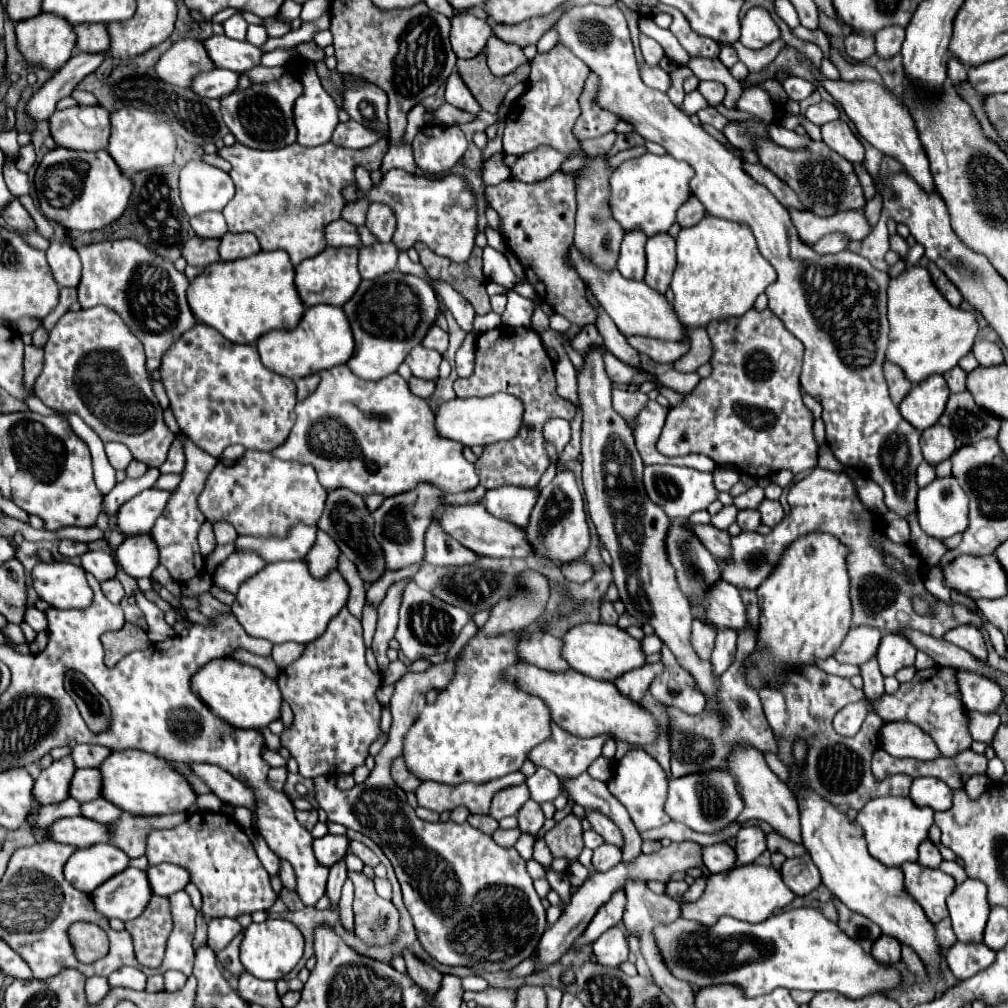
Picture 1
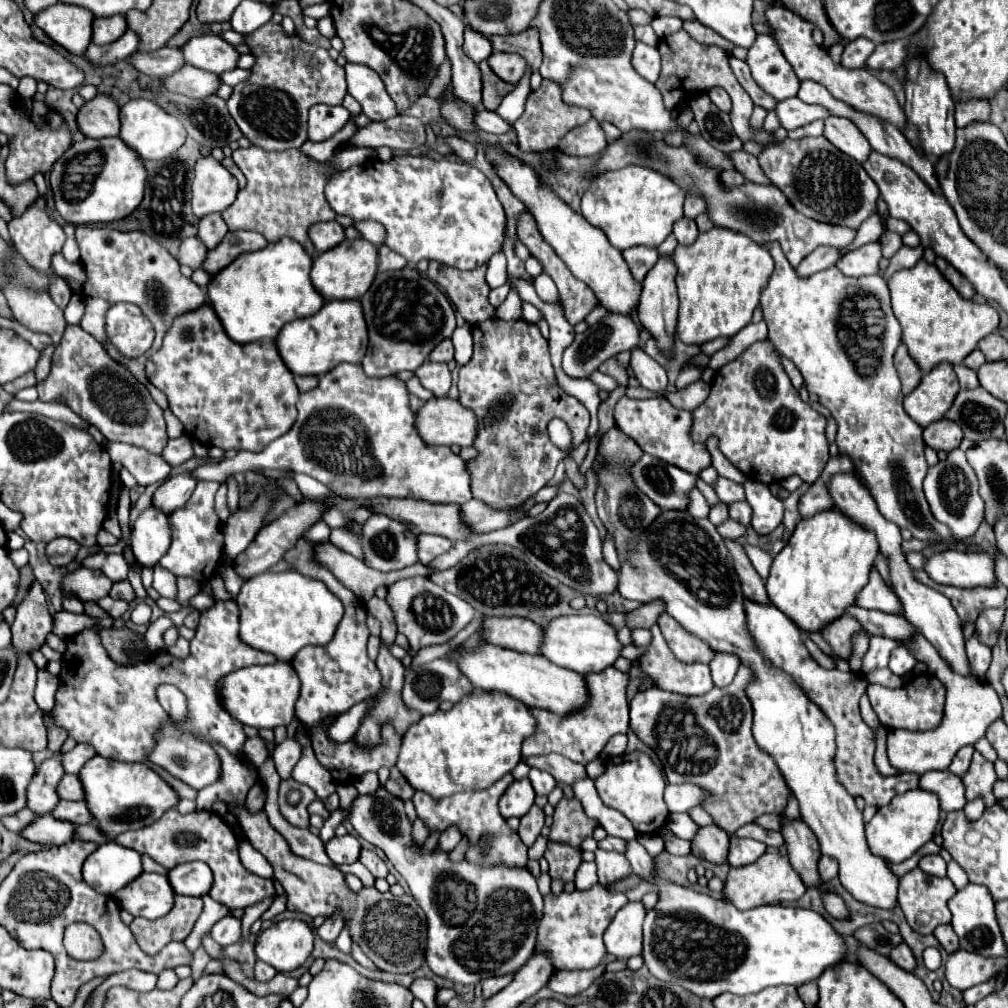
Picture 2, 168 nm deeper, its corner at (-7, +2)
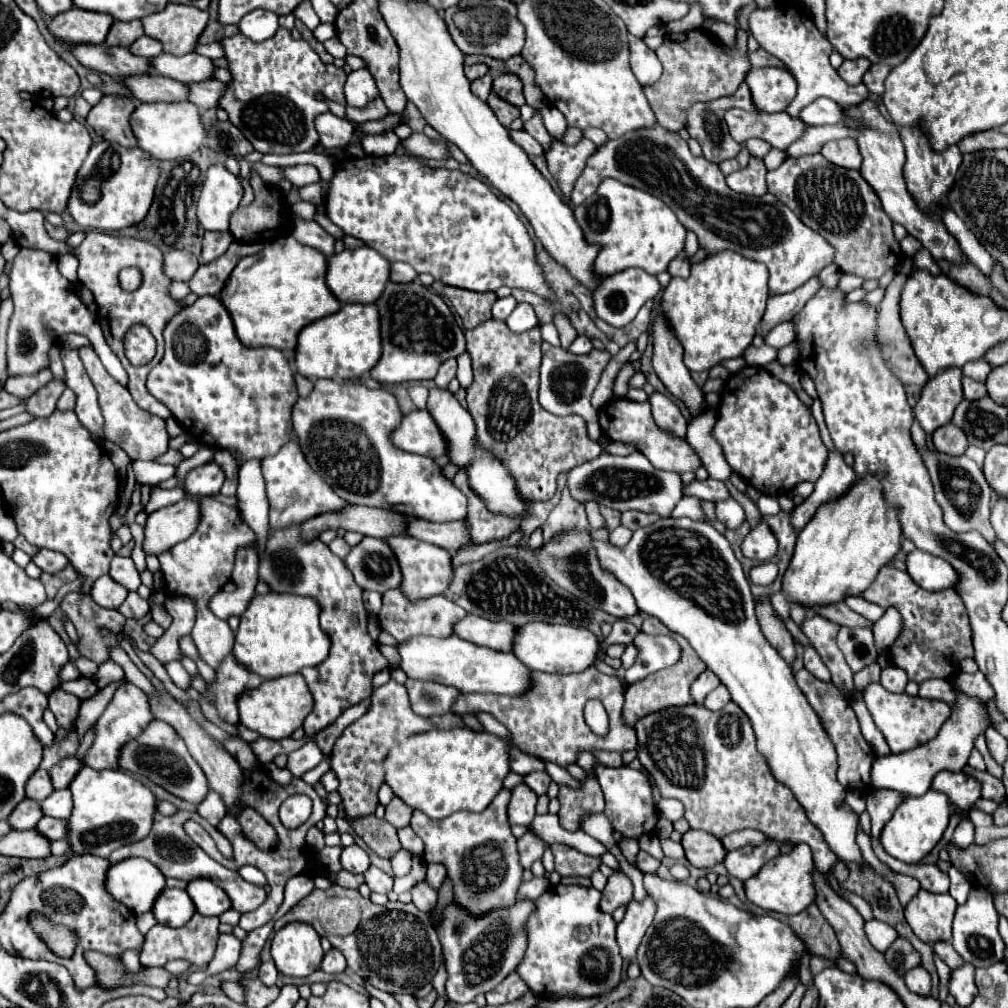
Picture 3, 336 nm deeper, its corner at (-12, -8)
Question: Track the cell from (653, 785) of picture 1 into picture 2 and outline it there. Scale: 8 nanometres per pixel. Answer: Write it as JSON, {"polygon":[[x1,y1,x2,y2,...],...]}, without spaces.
{"polygon":[[633,751,633,753,623,753,615,761,607,761,605,771,595,779,595,787,601,801,607,807,623,813,633,823,637,833,657,833,665,825,669,815,669,809,663,801,665,781,659,767,655,767,649,755]]}

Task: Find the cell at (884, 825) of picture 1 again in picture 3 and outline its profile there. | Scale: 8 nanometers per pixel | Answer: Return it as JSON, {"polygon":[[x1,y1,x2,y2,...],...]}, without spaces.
{"polygon":[[930,789,926,795,906,797,894,811,892,819,884,825,880,833,880,843,884,851,894,859,904,863,918,863,942,839,944,829,948,827,948,819,950,819,950,805,948,799,944,799,944,795]]}

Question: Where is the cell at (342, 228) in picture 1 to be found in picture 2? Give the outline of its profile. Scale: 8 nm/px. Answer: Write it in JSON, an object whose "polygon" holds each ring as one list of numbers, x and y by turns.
{"polygon":[[327,221,327,223,319,223,319,225,311,225,311,229,307,231,311,237,311,243,315,245,315,249,319,253,333,249,335,245,339,245,345,235,343,235,343,227,337,221]]}

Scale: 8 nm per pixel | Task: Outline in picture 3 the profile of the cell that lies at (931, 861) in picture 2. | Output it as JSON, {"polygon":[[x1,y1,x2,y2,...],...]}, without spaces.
{"polygon":[[878,839,872,840,872,847,877,857,886,863,893,871,916,877,920,881,920,885,932,893,948,893,948,887,950,887,950,879,946,873,942,873,938,869,938,865,924,865,920,864,906,864,904,862,894,859,888,855]]}

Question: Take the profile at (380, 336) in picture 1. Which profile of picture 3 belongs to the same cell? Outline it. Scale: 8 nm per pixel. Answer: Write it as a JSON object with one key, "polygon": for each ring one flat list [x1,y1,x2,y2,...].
{"polygon":[[418,281,410,283,386,283,382,297,376,301,380,311,382,333,382,357,370,371,370,377,378,383,404,383,434,379,440,363,450,357,458,357,466,351,464,333,458,327,450,307,436,293,430,293]]}

